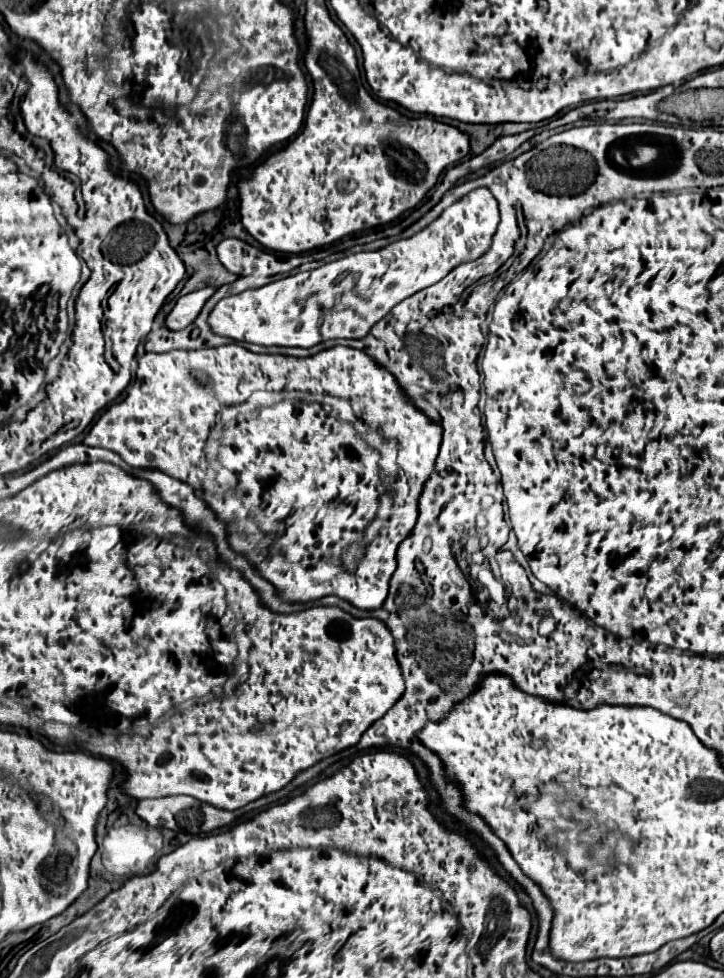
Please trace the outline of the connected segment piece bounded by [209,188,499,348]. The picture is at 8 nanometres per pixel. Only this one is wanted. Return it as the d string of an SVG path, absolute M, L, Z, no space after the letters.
M477 188L463 196L459 202L451 204L435 222L423 228L419 234L397 240L381 250L375 252L361 252L351 254L341 260L329 262L317 270L301 272L267 286L245 290L241 294L223 298L213 312L209 314L209 324L215 334L233 338L237 342L253 342L263 346L301 346L311 348L323 340L331 338L363 338L377 320L381 320L395 304L409 298L411 294L439 282L445 278L453 268L465 262L473 262L483 256L493 240L493 234L499 224L499 210L497 200L487 188Z

